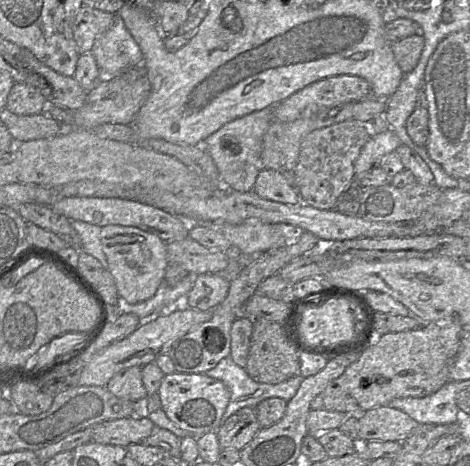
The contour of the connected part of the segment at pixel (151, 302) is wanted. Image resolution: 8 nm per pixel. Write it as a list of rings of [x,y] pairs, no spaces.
[[[188,275],[182,279],[176,286],[169,286],[164,282],[158,287],[156,293],[140,303],[128,304],[119,299],[119,313],[134,313],[142,321],[150,319],[158,314],[163,314],[170,306],[181,296],[187,295],[194,283],[194,276]]]

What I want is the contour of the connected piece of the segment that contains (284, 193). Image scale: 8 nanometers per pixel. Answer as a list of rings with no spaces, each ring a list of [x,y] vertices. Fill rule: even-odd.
[[[263,169],[258,174],[253,191],[261,198],[296,205],[302,203],[296,188],[286,175],[279,171]]]

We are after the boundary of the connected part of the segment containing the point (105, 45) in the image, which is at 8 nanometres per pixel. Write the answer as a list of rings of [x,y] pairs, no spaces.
[[[118,13],[111,28],[96,38],[90,53],[99,68],[100,83],[143,63],[142,51]]]

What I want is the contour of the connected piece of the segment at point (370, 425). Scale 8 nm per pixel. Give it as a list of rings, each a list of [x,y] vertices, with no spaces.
[[[390,406],[366,411],[358,422],[359,444],[371,441],[404,441],[418,423],[406,413]]]

